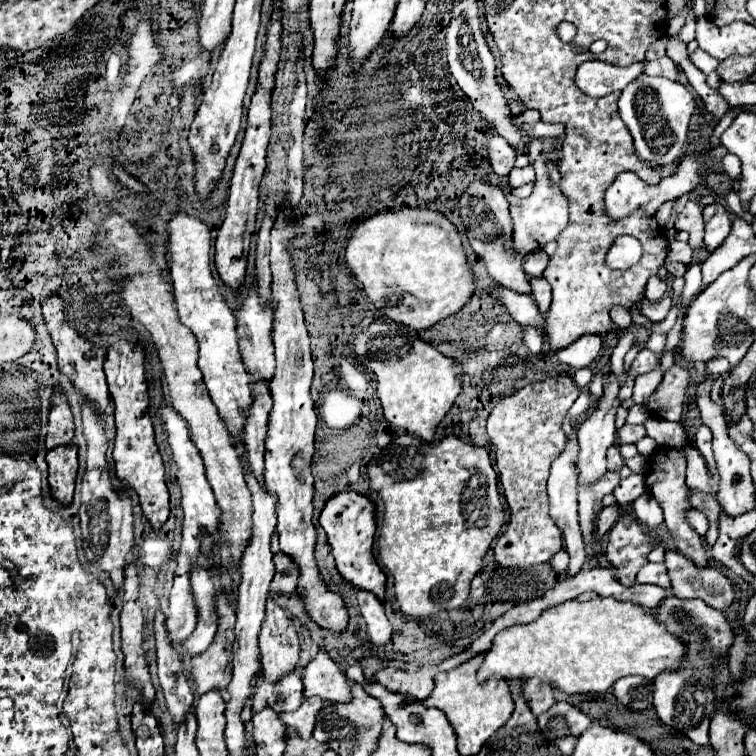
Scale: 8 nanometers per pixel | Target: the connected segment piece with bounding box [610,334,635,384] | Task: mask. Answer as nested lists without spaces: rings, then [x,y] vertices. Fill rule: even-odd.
[[[632,334],[625,335],[614,347],[610,357],[611,373],[618,377],[621,384],[624,384],[628,376],[628,372],[624,369],[624,357],[633,347],[634,340],[635,338]]]

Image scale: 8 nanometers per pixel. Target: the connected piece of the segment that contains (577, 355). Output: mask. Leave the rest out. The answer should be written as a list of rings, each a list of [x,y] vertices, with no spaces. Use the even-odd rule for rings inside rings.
[[[582,336],[580,340],[574,342],[574,346],[566,348],[560,354],[560,362],[570,364],[574,370],[590,366],[598,360],[602,350],[602,338],[600,336]]]

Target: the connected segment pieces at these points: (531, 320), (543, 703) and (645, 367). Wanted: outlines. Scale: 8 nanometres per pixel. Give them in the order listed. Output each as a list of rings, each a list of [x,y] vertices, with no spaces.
[[[494,286],[492,294],[498,298],[498,302],[506,308],[506,312],[518,322],[518,324],[536,324],[536,328],[544,326],[544,318],[540,316],[536,302],[528,294],[512,292],[504,286]]]
[[[538,678],[526,680],[522,690],[524,690],[522,696],[524,696],[524,700],[530,704],[530,710],[532,710],[534,716],[540,716],[542,712],[546,712],[546,710],[556,702],[554,688],[540,684]]]
[[[640,350],[636,360],[632,362],[632,368],[630,368],[630,376],[640,376],[640,374],[646,374],[646,372],[652,372],[658,364],[660,364],[660,358],[662,354],[654,354],[650,350]]]

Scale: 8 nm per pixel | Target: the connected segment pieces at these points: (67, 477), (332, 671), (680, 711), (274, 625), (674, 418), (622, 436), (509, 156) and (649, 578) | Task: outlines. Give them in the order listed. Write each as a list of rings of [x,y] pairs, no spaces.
[[[76,446],[56,448],[56,450],[48,452],[46,462],[48,462],[50,494],[58,504],[68,506],[72,502],[74,480],[76,480],[76,472],[78,472]]]
[[[320,648],[318,656],[306,664],[302,682],[304,682],[304,698],[318,696],[328,702],[350,700],[350,682],[324,648]]]
[[[666,596],[652,612],[656,622],[666,624],[666,630],[680,636],[686,642],[686,654],[680,668],[660,672],[654,678],[654,708],[658,718],[674,730],[684,730],[694,744],[708,744],[708,724],[714,714],[714,662],[726,656],[732,644],[732,626],[724,618],[722,610],[714,610],[702,600],[682,600]]]
[[[268,598],[266,618],[260,630],[260,660],[264,676],[268,676],[268,680],[280,680],[280,676],[296,668],[298,654],[300,644],[294,622],[272,598]]]
[[[680,364],[670,366],[666,370],[658,390],[650,396],[650,400],[646,404],[650,416],[670,422],[681,422],[682,404],[685,402],[688,384],[690,384],[690,372]]]
[[[624,424],[620,430],[618,430],[618,442],[620,444],[628,444],[628,442],[638,442],[640,438],[646,436],[646,430],[644,426],[630,426],[630,424]]]
[[[492,134],[488,138],[488,158],[498,176],[508,176],[516,160],[516,150],[500,134]]]
[[[648,562],[636,576],[636,582],[640,584],[656,584],[660,588],[670,588],[670,580],[668,580],[668,572],[666,572],[666,566],[664,562],[658,562],[658,564],[652,564]]]

